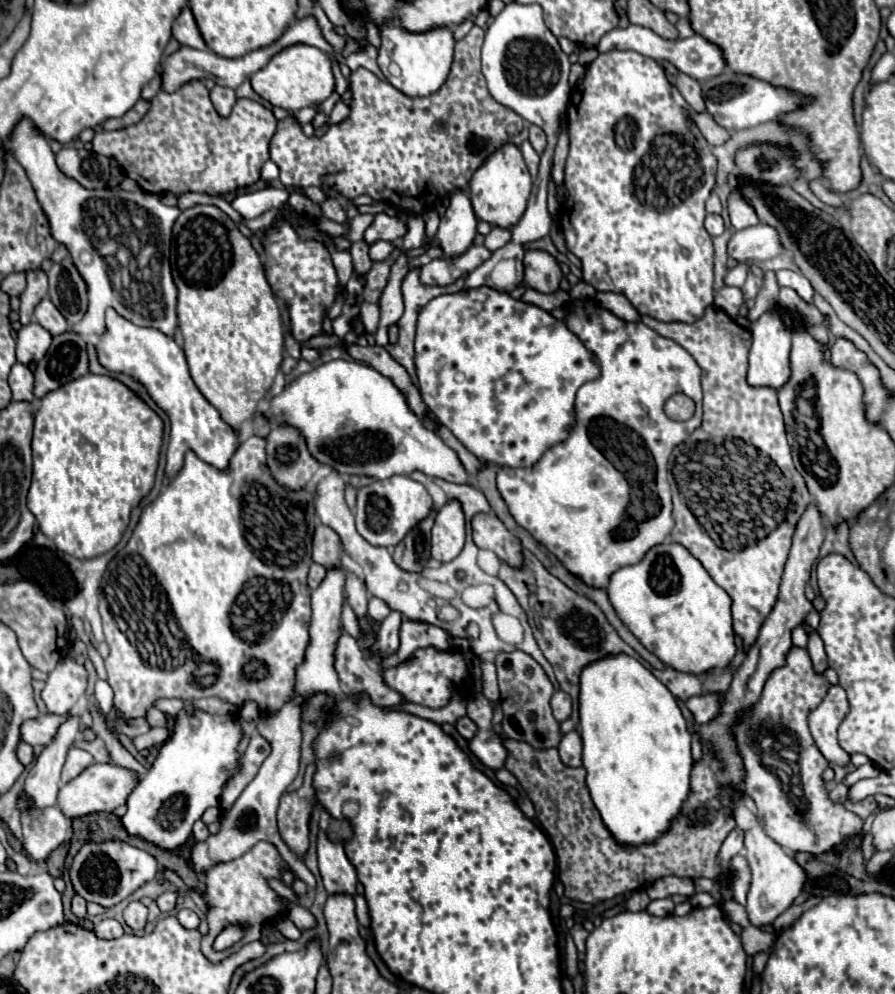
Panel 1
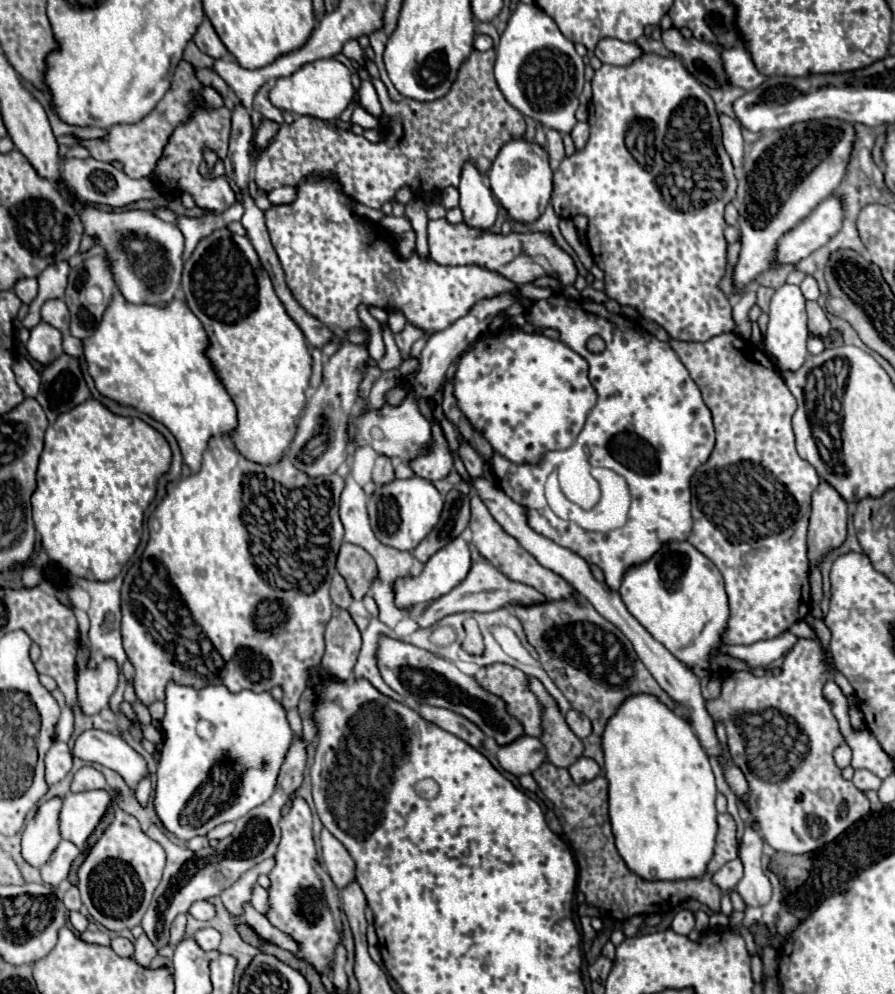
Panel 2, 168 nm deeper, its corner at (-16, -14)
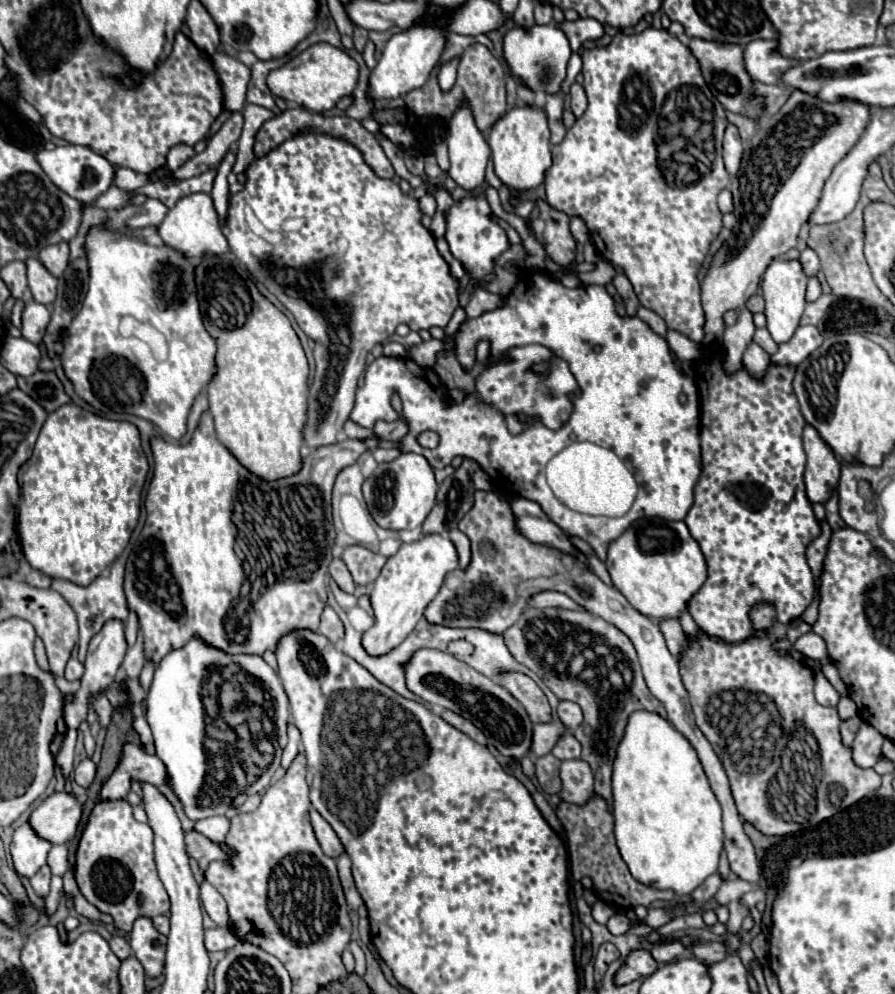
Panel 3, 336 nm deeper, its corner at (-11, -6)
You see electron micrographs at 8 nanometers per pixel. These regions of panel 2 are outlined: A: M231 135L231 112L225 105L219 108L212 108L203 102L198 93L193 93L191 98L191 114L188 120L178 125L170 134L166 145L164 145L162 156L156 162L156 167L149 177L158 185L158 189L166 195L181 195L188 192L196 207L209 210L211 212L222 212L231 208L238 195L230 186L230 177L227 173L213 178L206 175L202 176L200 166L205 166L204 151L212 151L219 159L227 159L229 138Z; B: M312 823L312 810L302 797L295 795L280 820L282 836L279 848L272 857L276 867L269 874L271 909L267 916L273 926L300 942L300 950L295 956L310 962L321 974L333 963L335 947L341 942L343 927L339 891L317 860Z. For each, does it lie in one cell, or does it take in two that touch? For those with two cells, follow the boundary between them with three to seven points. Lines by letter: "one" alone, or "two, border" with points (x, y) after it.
A: one
B: one

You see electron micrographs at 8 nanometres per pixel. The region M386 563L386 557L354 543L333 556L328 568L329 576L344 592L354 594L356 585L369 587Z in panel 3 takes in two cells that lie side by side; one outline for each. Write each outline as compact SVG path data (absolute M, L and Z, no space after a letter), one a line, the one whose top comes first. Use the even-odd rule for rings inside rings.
M354 543L340 550L340 556L347 565L355 584L363 587L372 585L386 563L385 556Z
M340 555L333 556L328 573L341 590L350 595L354 594L356 589L355 581L353 581L353 577L351 577L351 573Z

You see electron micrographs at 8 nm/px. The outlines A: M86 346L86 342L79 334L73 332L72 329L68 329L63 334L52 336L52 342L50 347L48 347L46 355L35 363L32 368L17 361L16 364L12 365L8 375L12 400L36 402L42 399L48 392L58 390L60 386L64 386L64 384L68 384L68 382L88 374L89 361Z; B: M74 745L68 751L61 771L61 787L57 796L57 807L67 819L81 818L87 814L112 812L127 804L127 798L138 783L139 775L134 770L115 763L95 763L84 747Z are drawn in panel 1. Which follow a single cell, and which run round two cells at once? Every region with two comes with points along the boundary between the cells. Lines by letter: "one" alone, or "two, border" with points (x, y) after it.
A: two, border (32, 368), (32, 392), (36, 400)
B: two, border (94, 763), (92, 762), (77, 775), (61, 785)

